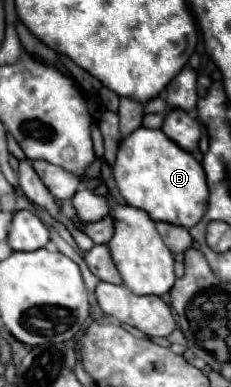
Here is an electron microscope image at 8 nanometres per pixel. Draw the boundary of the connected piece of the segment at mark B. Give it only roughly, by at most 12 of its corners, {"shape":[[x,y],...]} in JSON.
{"shape":[[161,130],[123,138],[113,178],[155,222],[193,228],[203,166]]}

